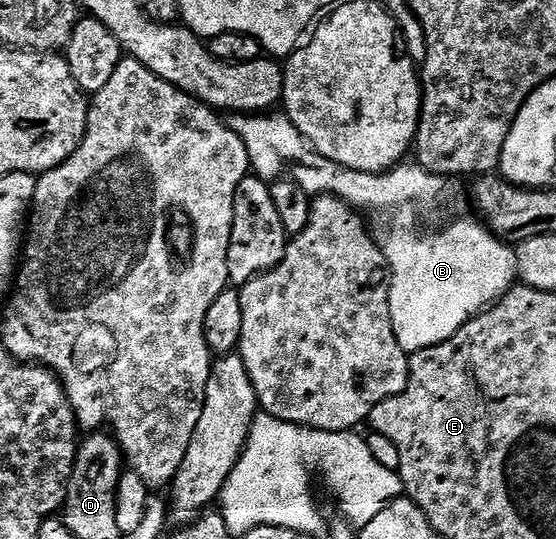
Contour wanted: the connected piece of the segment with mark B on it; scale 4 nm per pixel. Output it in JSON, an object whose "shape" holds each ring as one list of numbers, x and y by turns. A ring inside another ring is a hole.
{"shape":[[237,114,232,117,231,127,247,148,250,169,262,180,272,182,282,179,288,173,285,171,293,168,291,178,310,198,322,193,337,196,346,200,350,208,369,214,368,221,387,265,391,326,406,354,447,342,467,321,485,311,490,304,497,303,513,287,517,275,514,249,502,237,490,232,480,219,457,216,453,221,448,220,449,212,445,208,453,204,453,188,446,177,437,176,413,162,402,163,388,172,360,172,339,166,339,162,331,162,314,152,288,116,273,115,277,114]]}

